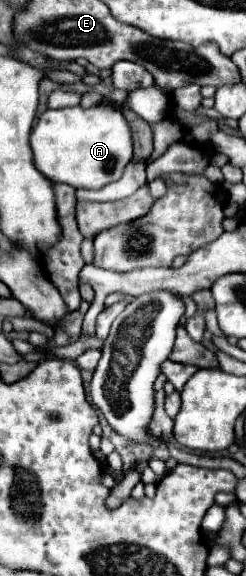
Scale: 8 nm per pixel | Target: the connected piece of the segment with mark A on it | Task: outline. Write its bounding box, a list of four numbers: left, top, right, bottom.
[30,106,132,188]

